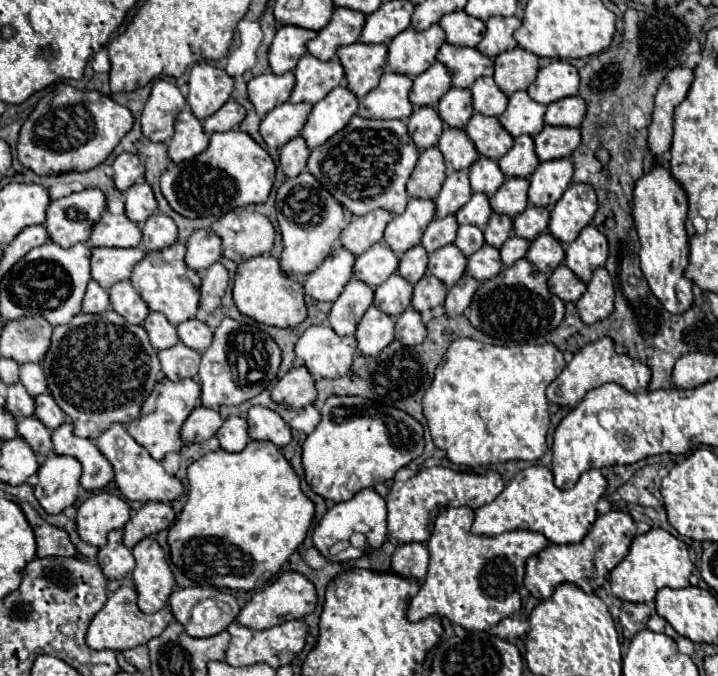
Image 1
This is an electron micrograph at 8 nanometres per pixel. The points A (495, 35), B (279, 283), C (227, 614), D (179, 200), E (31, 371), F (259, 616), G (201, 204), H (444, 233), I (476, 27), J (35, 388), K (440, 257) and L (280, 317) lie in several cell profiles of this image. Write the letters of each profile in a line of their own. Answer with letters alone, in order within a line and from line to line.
A
B L
C
D G
E J
F
H
I
K

